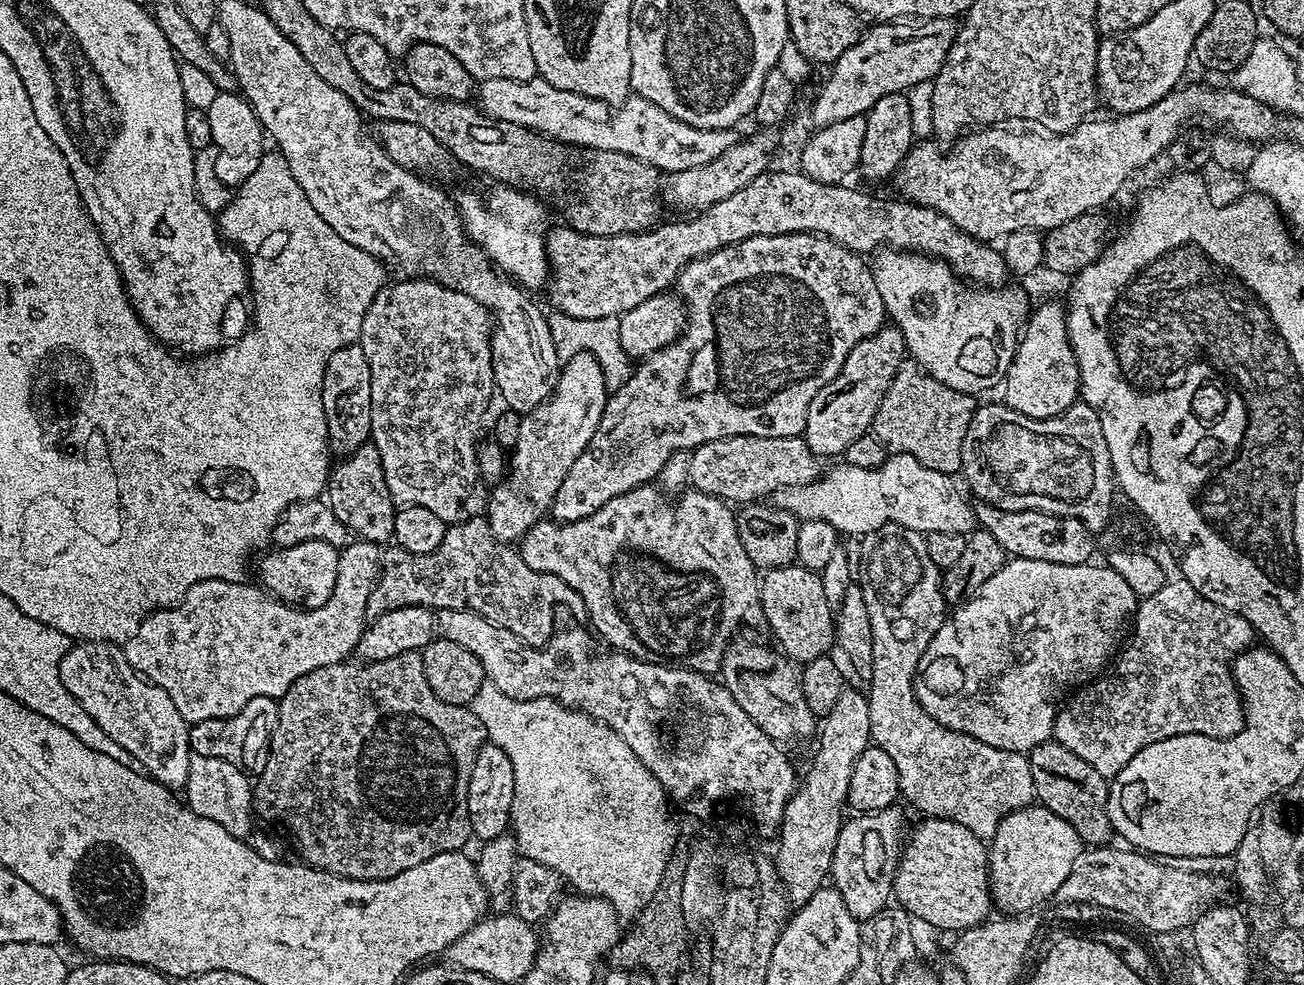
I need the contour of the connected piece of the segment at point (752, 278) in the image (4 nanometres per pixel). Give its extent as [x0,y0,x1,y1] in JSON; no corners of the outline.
[550,232,886,524]

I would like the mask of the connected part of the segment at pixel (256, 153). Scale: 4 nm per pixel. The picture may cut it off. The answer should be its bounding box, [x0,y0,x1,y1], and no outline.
[207,91,266,186]

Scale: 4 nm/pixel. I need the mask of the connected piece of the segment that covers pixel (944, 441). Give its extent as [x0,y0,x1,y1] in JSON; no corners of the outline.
[870,356,975,476]

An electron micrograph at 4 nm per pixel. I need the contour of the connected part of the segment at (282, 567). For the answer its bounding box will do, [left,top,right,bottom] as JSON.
[259,540,340,608]

